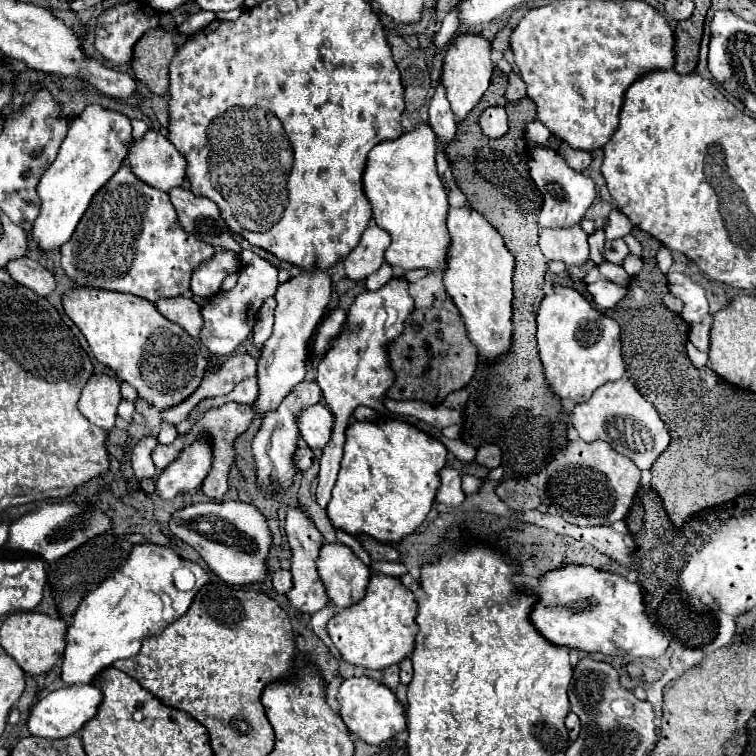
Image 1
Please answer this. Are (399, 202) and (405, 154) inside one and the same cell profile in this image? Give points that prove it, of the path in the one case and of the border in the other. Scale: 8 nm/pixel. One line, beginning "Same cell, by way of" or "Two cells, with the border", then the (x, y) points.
Same cell, by way of (403, 160)

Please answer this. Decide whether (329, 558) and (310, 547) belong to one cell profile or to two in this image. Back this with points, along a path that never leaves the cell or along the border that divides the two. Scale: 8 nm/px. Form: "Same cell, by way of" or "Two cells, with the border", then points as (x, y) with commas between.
Two cells, with the border (325, 543), (321, 547), (320, 557), (317, 559), (316, 564), (320, 576), (322, 577), (322, 582), (324, 582), (326, 592), (330, 597), (330, 603)

